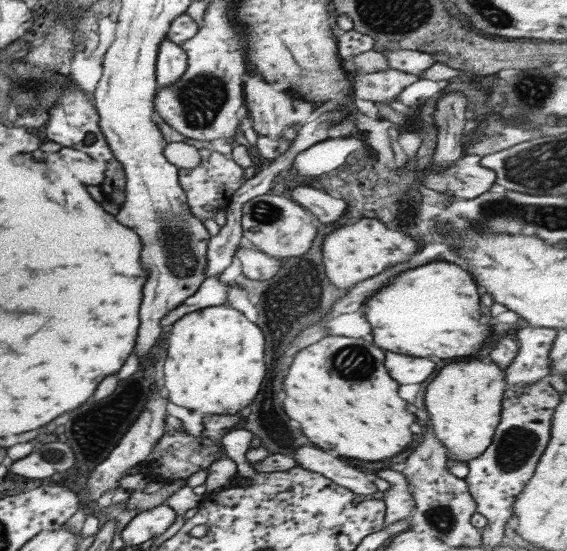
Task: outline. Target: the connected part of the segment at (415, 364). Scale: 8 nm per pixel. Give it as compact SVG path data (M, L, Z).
M384 350L384 366L387 373L400 385L423 383L435 371L435 362L429 358L389 350Z

